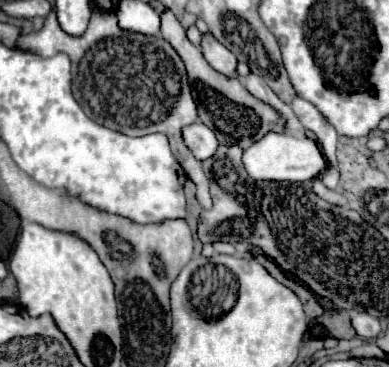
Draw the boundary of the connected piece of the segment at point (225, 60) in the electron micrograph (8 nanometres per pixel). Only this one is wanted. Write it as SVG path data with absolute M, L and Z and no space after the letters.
M202 34L200 48L212 68L220 70L222 74L236 76L236 56L224 44L220 44L212 34Z

